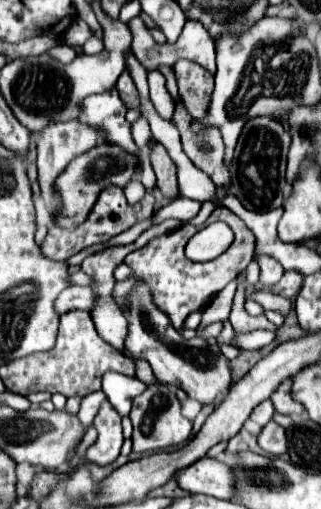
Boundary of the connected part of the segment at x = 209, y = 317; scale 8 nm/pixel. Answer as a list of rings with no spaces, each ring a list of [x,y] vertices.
[[[232,280],[224,290],[220,290],[216,294],[216,298],[212,300],[212,304],[208,304],[204,310],[202,310],[202,324],[200,328],[196,330],[198,334],[202,334],[204,326],[206,324],[212,324],[212,322],[222,322],[230,316],[230,310],[232,310],[232,300],[234,300],[234,294],[238,290],[238,280]]]

